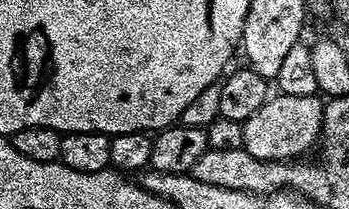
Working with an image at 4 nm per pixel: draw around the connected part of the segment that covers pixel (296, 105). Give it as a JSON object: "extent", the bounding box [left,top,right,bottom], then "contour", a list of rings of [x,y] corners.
{"extent":[242,92,324,162],"contour":[[[281,92],[267,97],[266,103],[242,123],[243,144],[256,160],[265,162],[288,162],[301,159],[310,149],[319,145],[322,137],[322,112],[324,102],[317,93],[306,96],[292,96]]]}

